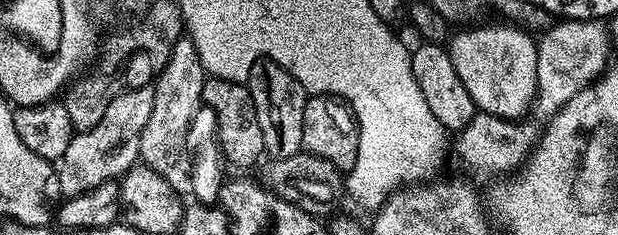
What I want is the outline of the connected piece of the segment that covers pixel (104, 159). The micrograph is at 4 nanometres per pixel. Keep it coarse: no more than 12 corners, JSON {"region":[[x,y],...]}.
{"region":[[152,85],[117,94],[55,166],[74,198],[120,179],[141,156]]}

